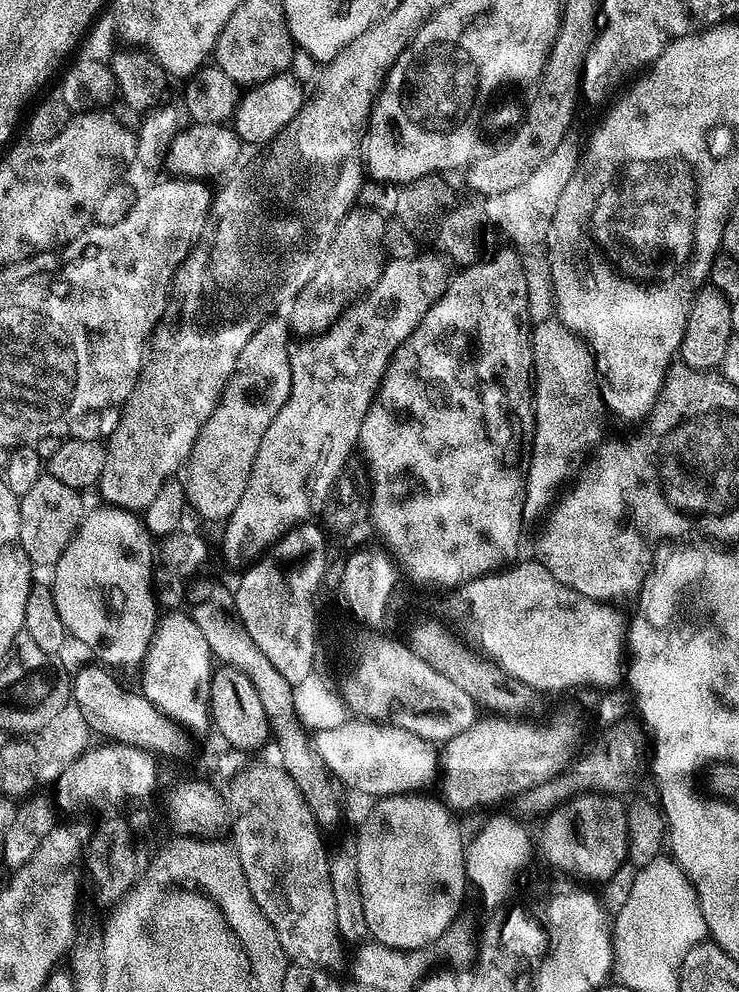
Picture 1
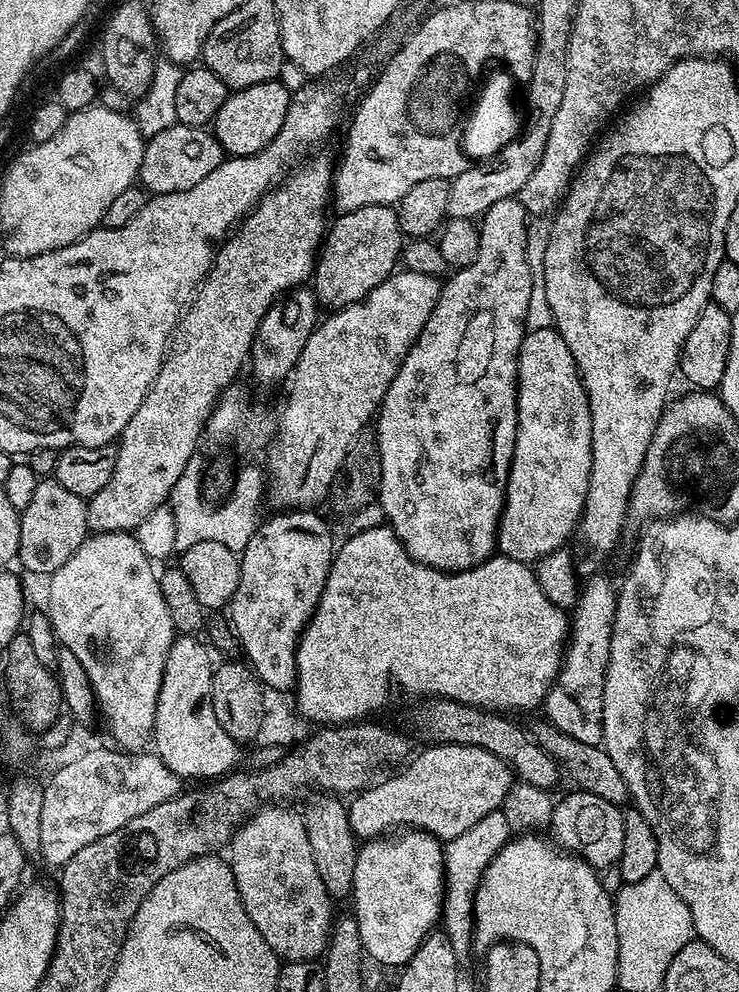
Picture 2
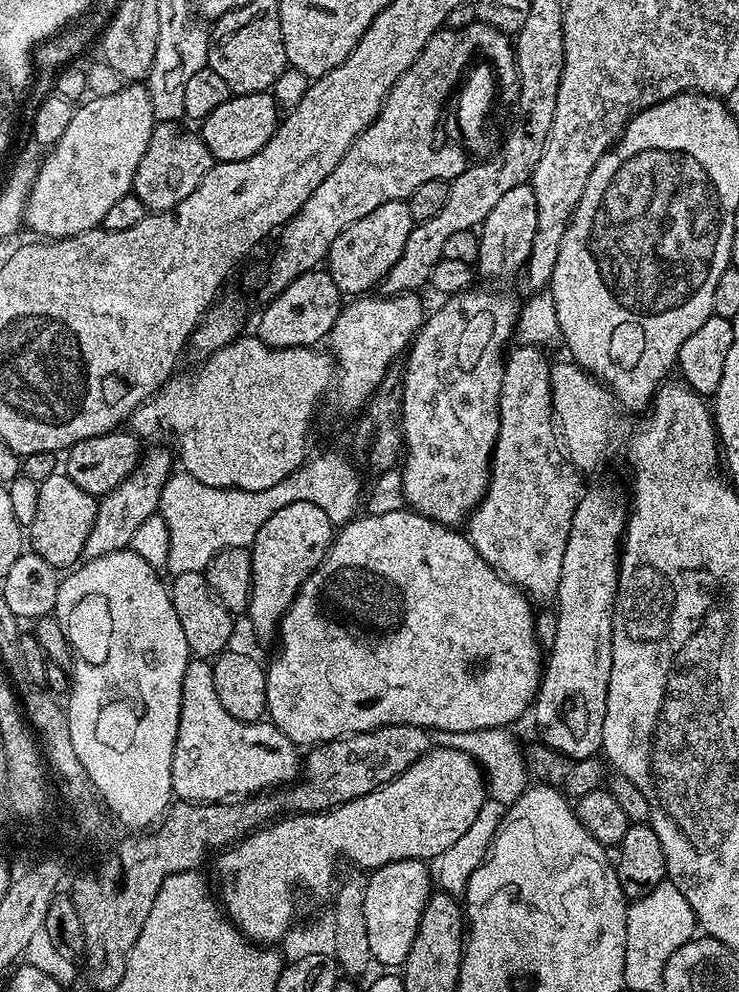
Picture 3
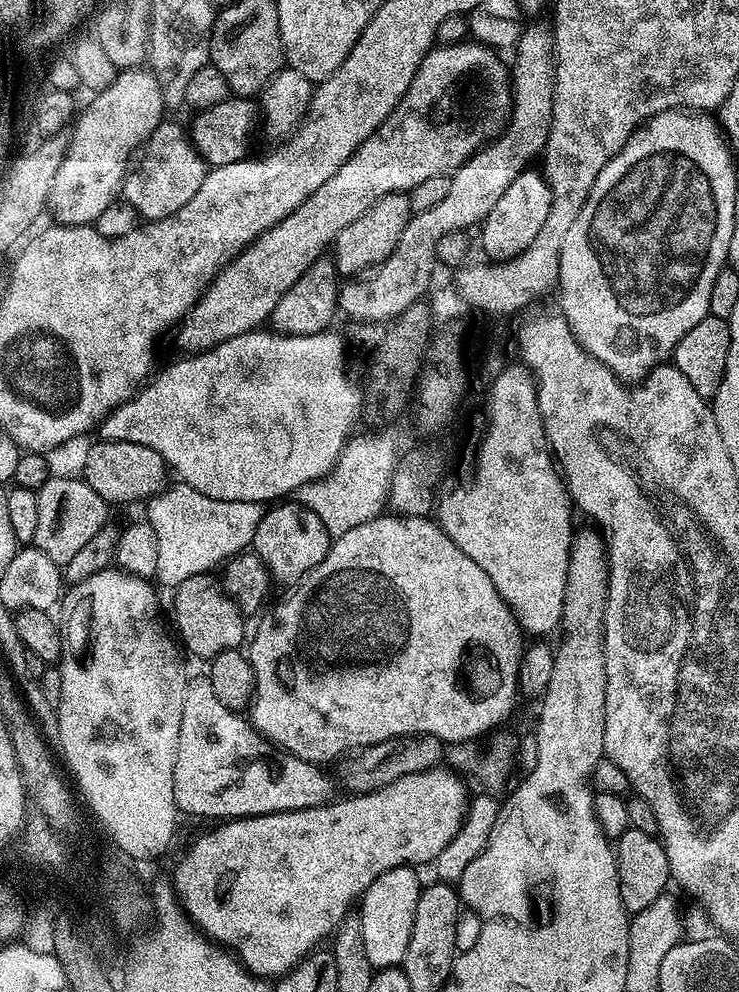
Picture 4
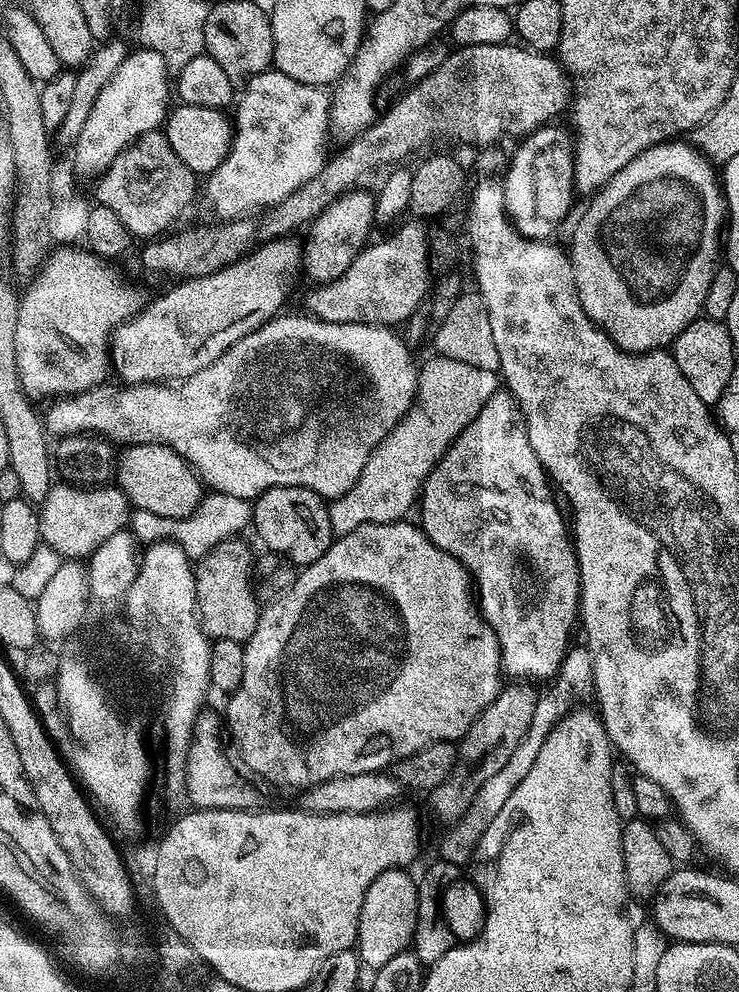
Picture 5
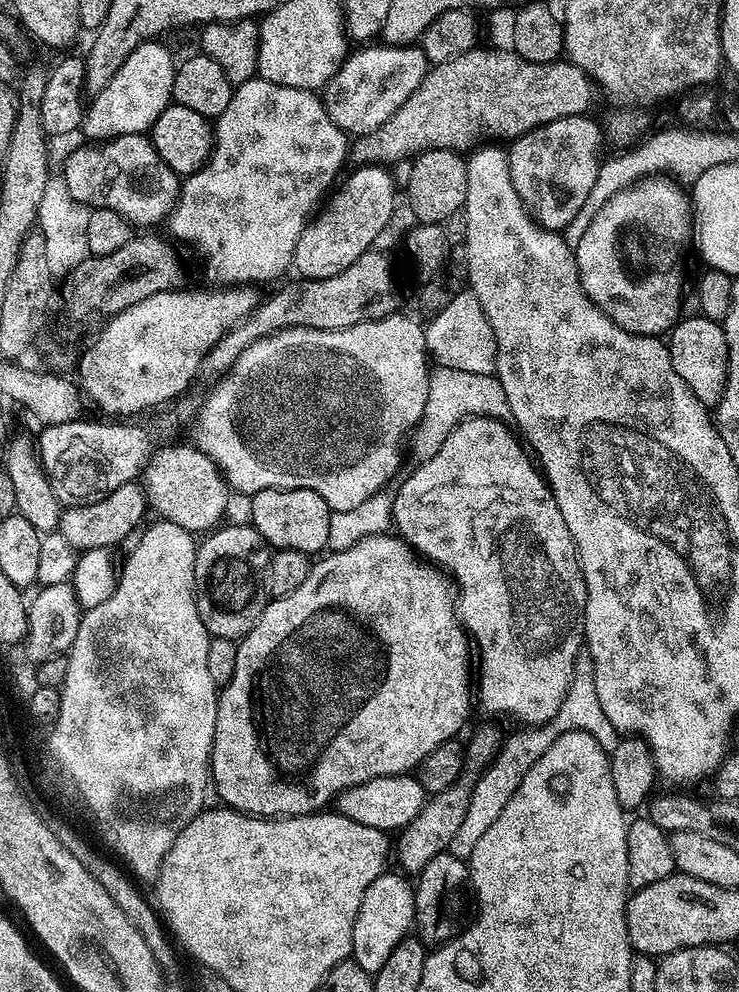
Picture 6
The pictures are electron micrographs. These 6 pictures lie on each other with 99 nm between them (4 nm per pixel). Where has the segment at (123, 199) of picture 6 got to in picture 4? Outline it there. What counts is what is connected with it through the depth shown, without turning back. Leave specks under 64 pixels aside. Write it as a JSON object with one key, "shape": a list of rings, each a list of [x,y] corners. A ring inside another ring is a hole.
{"shape":[[[161,122],[148,135],[124,178],[123,199],[148,222],[170,218],[182,210],[186,202],[198,194],[198,186],[204,181],[205,162],[197,154],[185,125],[183,128],[180,124],[168,123]]]}

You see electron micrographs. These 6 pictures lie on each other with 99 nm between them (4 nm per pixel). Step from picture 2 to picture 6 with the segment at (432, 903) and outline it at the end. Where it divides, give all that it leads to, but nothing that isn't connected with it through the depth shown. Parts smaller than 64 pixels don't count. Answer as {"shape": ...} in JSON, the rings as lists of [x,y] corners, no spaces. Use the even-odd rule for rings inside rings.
{"shape":[[[388,870],[383,876],[374,878],[374,882],[366,886],[366,894],[362,894],[362,902],[358,906],[358,918],[354,918],[351,959],[370,974],[386,966],[386,958],[394,954],[394,946],[406,939],[416,923],[416,893],[413,885],[409,881],[407,884],[403,880],[405,877],[400,876]]]}

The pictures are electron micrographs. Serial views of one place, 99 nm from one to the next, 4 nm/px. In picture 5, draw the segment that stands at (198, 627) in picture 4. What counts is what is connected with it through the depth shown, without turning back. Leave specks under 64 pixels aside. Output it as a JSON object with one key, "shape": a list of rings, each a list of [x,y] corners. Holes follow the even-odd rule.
{"shape":[[[233,538],[214,546],[214,550],[199,557],[194,568],[196,573],[196,614],[205,636],[213,641],[239,640],[246,642],[252,637],[258,626],[262,608],[254,591],[254,552],[251,552],[242,541],[243,539]]]}

